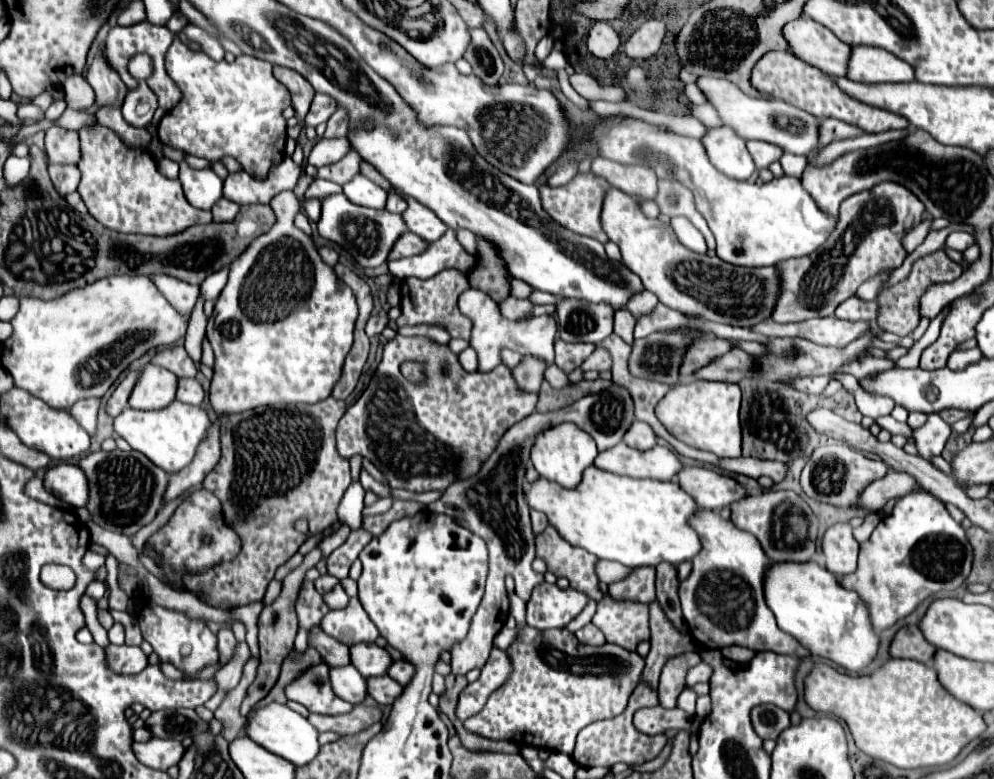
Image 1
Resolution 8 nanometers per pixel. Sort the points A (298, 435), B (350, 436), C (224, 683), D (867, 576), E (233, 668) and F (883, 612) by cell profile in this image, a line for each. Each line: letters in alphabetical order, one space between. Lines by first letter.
A
B
C E
D F

